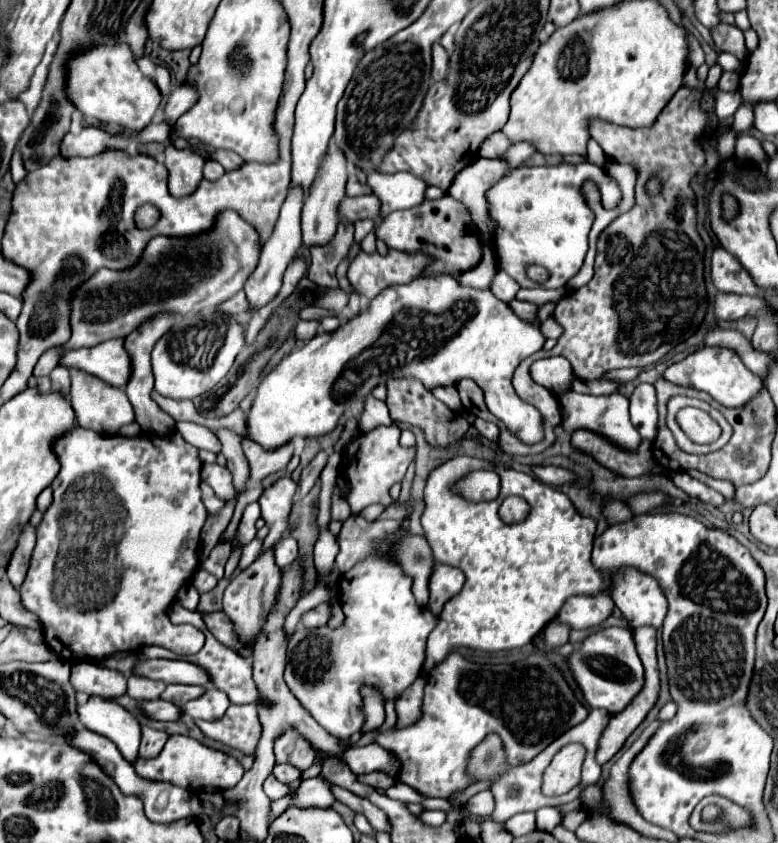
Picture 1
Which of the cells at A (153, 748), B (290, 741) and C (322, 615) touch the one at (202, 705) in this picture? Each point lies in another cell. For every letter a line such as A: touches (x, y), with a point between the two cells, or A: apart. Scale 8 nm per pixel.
A: apart
B: apart
C: apart

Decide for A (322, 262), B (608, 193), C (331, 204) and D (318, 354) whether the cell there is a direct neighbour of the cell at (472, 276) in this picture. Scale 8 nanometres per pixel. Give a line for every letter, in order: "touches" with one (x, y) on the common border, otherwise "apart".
A: apart
B: touches (495, 253)
C: apart
D: touches (470, 286)

